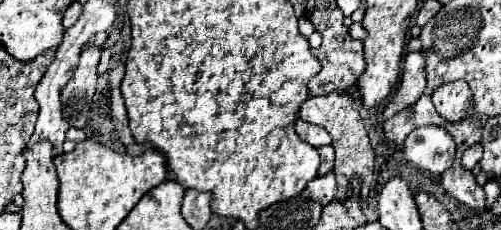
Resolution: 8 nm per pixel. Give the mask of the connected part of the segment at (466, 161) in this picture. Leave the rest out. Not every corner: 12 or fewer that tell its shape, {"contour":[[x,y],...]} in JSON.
{"contour":[[481,144],[473,146],[463,154],[463,168],[471,168],[479,162]]}

